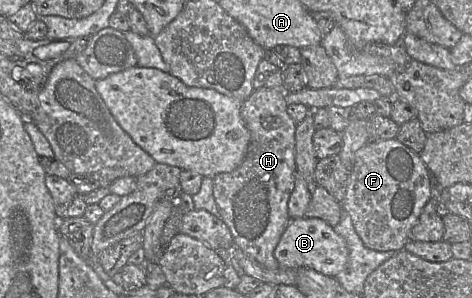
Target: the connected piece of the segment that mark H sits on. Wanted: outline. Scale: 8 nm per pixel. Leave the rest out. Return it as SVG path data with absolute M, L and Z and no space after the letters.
M265 86L242 102L241 117L250 133L246 155L235 170L212 178L220 218L229 228L235 246L269 270L280 268L274 250L291 220L288 201L295 186L297 124L287 113L285 93Z

